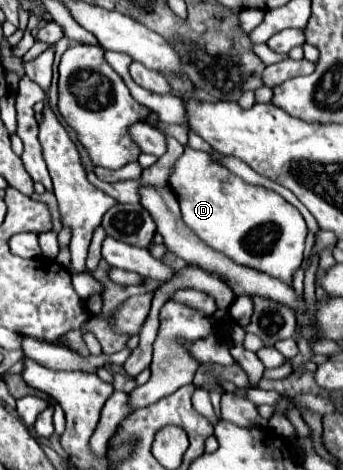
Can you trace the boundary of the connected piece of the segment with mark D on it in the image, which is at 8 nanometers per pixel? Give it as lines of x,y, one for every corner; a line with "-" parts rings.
185,148
185,154
177,160
173,174
169,178
169,186
173,188
173,192
179,200
183,222
205,244
223,252
237,264
261,270
273,278
279,278
279,280
291,284
293,272
303,262
303,250
305,250
305,238
307,238
307,224
295,206
291,206
285,198
281,198
273,190
267,190
261,186
251,186
251,184
243,182
239,176
231,174
225,166
211,162
207,152
193,150
193,148

